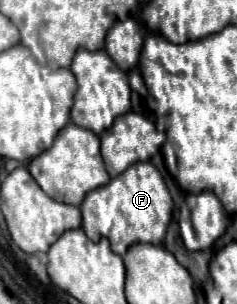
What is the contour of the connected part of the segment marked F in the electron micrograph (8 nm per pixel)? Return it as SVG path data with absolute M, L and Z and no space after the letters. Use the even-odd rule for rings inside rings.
M151 162L131 164L123 174L109 180L107 186L91 190L81 204L83 230L87 222L89 240L99 242L101 238L109 238L111 250L119 256L123 256L127 248L137 242L161 244L165 238L167 224L171 220L171 212L173 212L171 194L159 170Z

